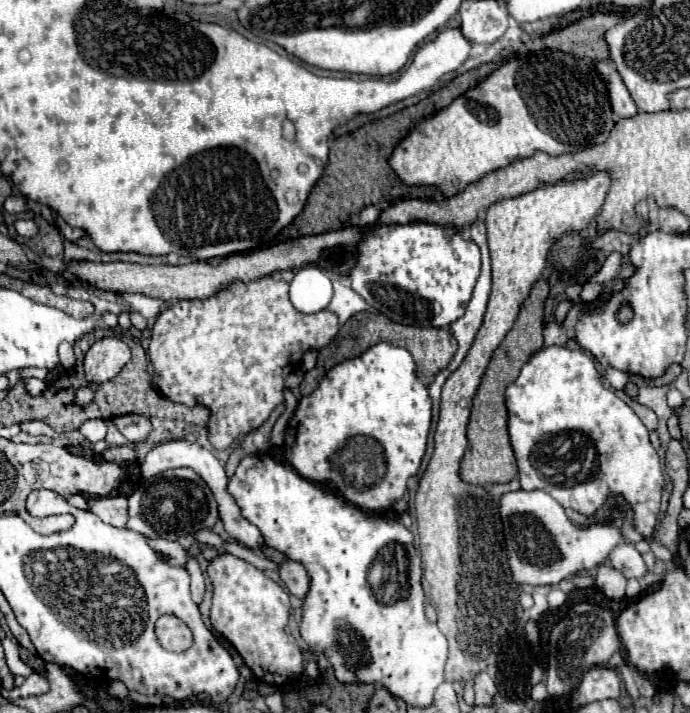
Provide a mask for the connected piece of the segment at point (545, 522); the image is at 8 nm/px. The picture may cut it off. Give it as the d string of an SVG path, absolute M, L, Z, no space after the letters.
M514 490L500 498L500 518L504 524L504 538L508 550L508 566L516 584L552 586L572 578L584 570L600 566L608 554L624 540L622 524L626 512L618 506L610 508L608 516L590 526L576 526L564 508L542 490Z

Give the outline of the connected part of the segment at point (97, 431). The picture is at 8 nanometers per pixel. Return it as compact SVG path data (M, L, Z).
M88 420L88 422L84 422L84 424L80 426L82 436L84 436L86 440L90 440L90 442L104 440L106 430L108 430L108 426L106 426L104 420Z

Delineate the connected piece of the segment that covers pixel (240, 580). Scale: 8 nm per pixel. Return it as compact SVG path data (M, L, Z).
M228 552L212 558L206 572L214 588L212 626L238 650L244 664L260 682L274 686L294 682L302 674L302 652L296 640L286 634L290 616L288 592L250 562Z

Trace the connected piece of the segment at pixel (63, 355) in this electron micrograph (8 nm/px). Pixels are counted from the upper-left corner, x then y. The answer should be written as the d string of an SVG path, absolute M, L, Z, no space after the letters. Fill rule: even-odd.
M64 342L60 344L60 362L66 370L72 370L74 364L76 364L76 356L74 356L74 350L72 350L72 344Z

